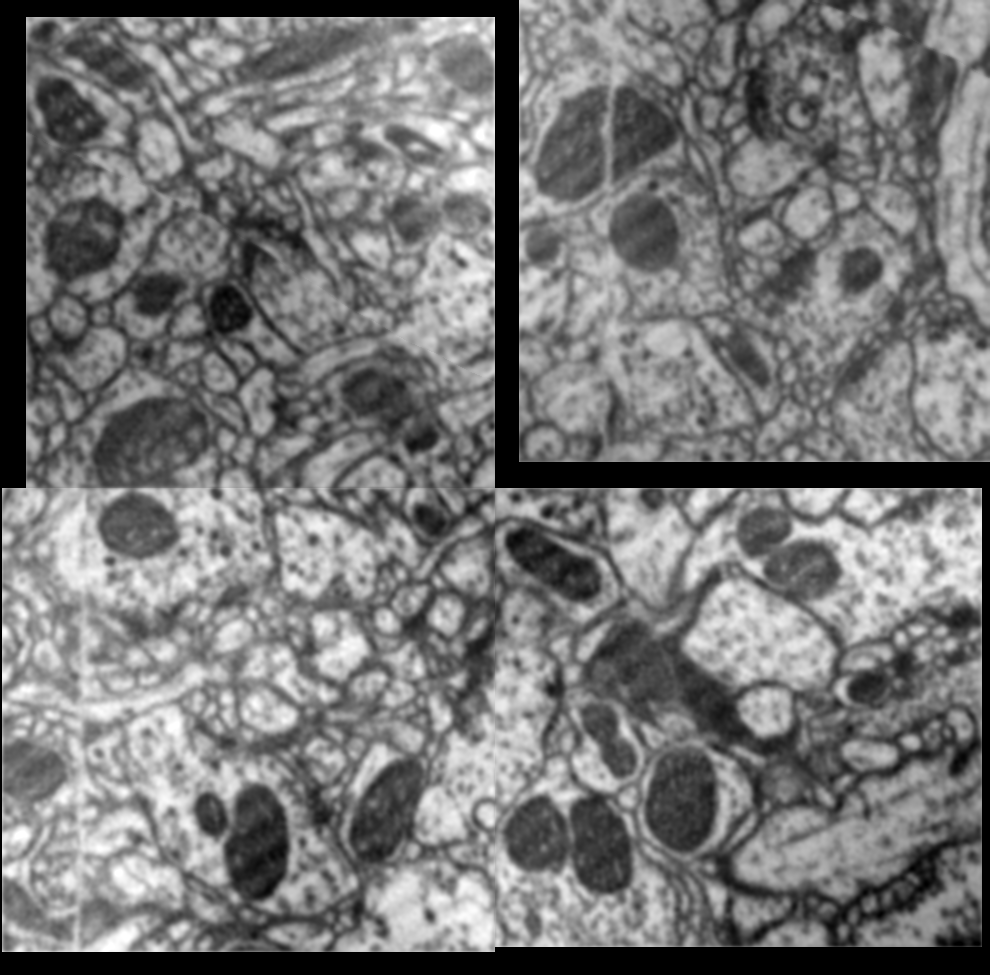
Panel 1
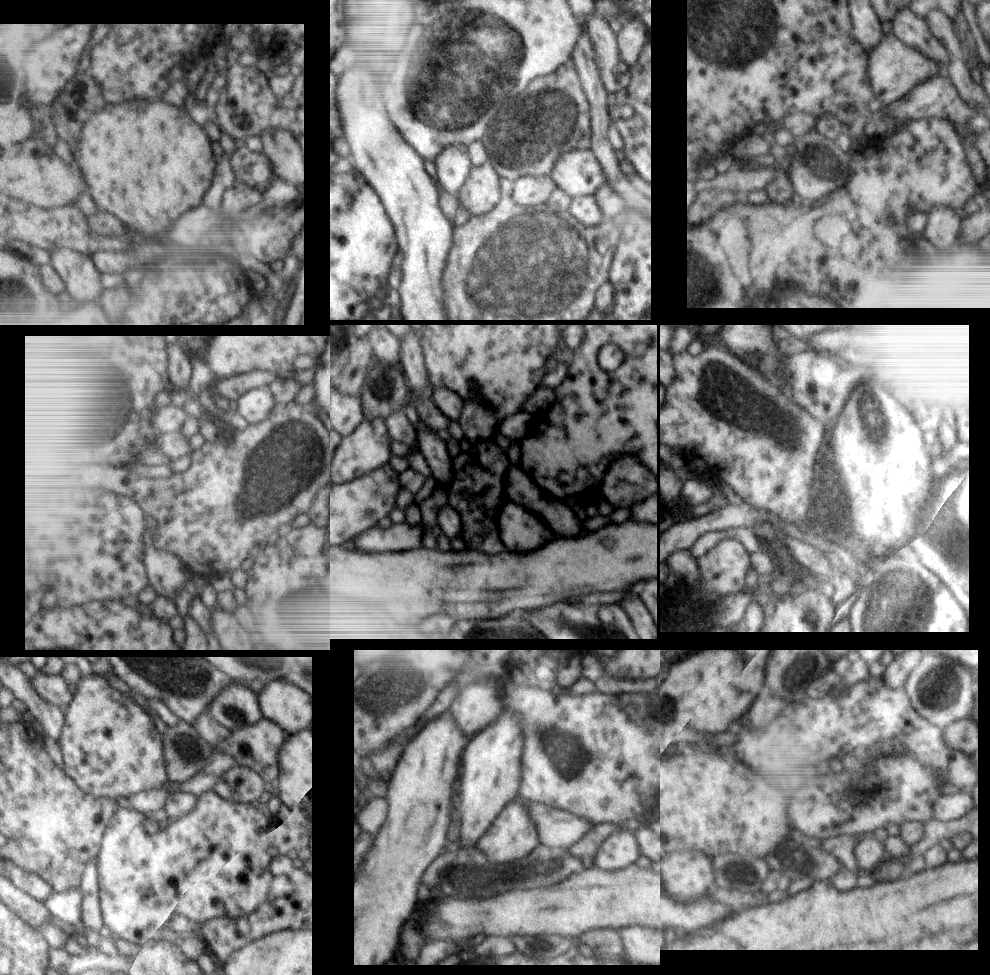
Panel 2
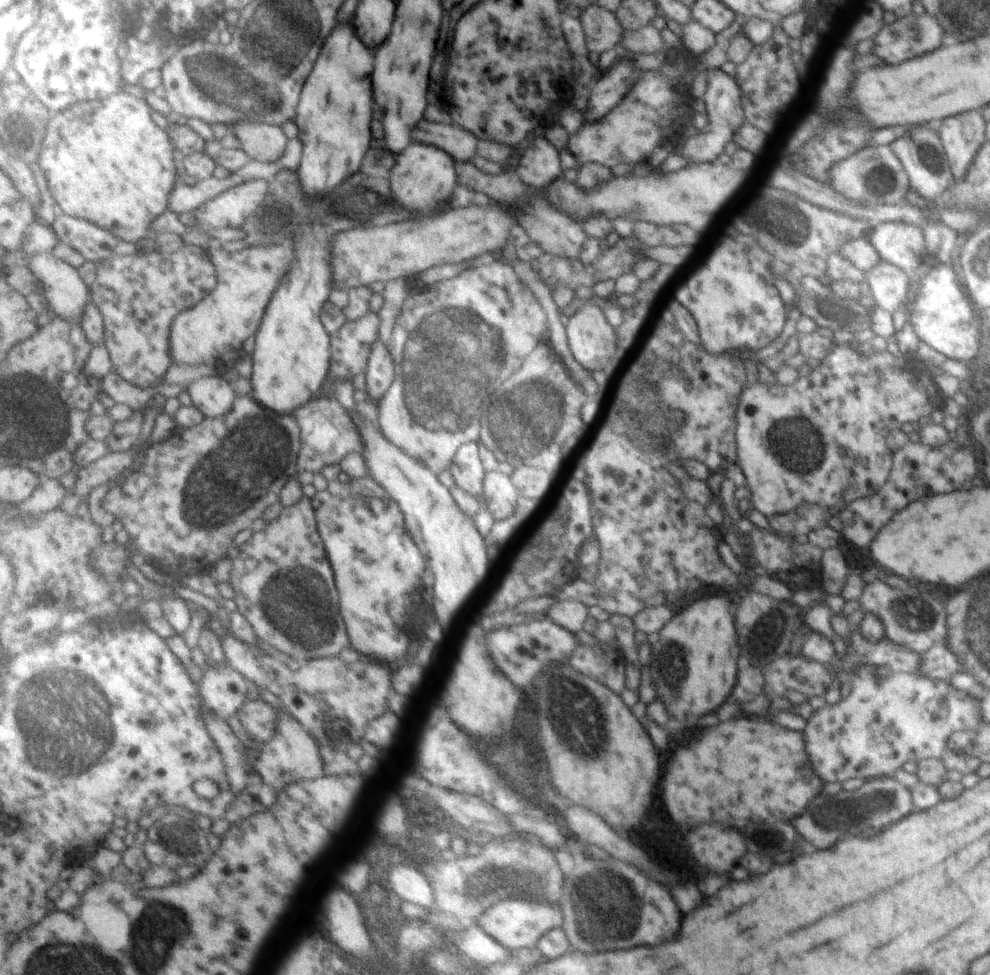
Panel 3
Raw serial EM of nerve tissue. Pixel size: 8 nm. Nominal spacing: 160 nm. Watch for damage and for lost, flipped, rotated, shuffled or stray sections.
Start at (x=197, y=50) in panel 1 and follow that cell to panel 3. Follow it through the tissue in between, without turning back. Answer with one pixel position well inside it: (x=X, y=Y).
(x=723, y=97)

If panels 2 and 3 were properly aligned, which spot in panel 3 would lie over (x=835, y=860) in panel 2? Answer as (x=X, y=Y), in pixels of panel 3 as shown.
(x=847, y=804)

